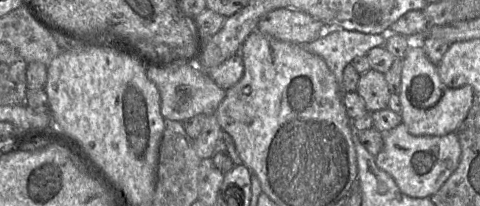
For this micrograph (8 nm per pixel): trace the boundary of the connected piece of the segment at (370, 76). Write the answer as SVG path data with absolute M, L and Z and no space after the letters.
M371 68L360 74L357 93L363 98L370 113L388 108L390 90L384 73Z

